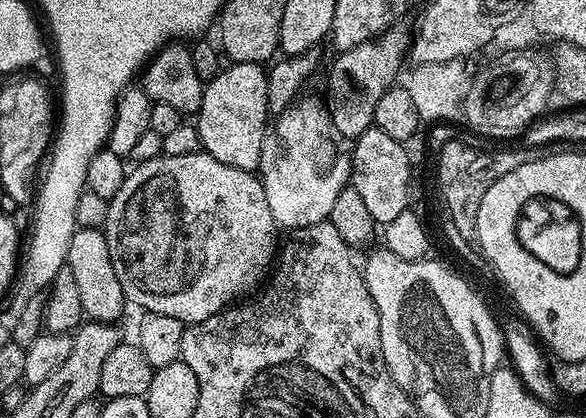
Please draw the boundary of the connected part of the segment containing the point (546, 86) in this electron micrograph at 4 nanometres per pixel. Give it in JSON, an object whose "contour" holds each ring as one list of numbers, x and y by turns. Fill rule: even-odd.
{"contour":[[536,47,522,50,510,50,493,56,493,61,467,82,464,92,463,120,476,133,484,137,497,137,497,142,504,143,507,137,519,138,531,125,545,116,544,108,548,100,554,97,554,78,552,76,552,59,547,52,539,53]]}

